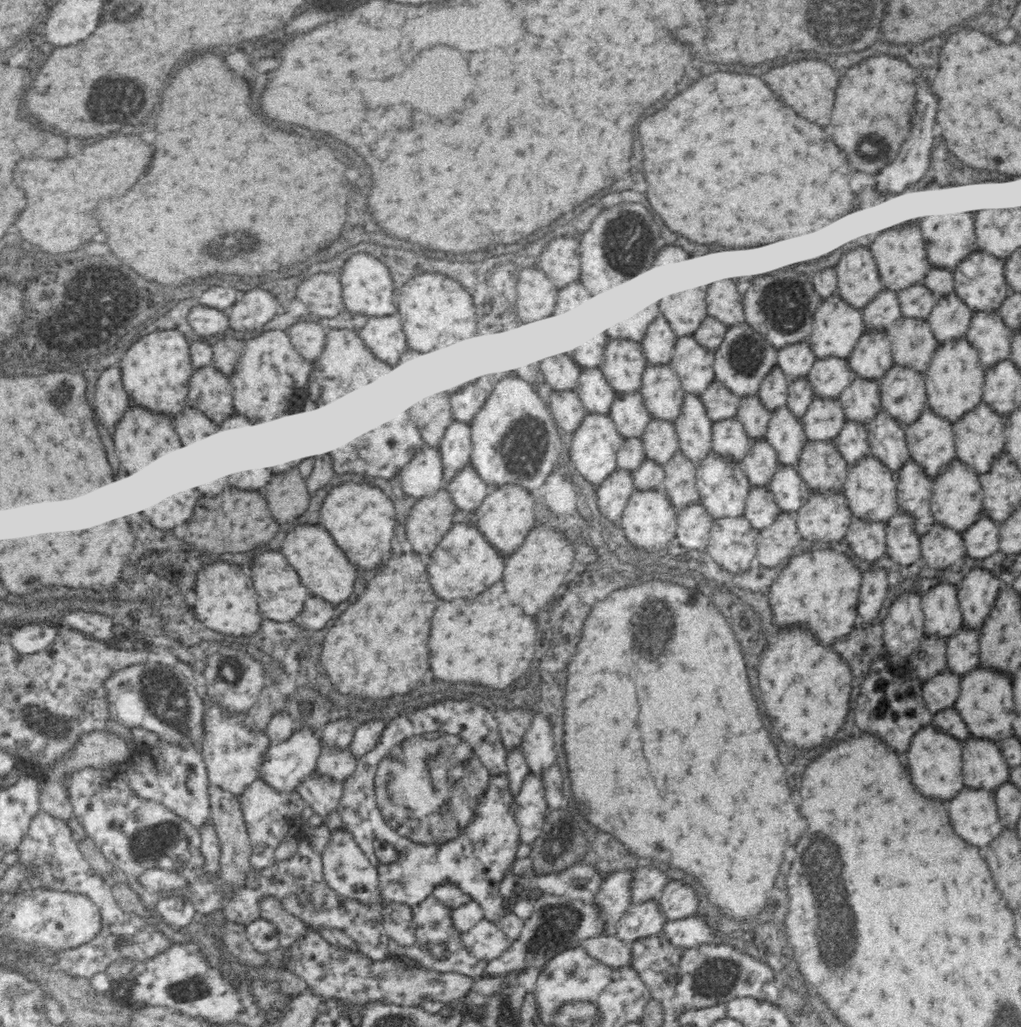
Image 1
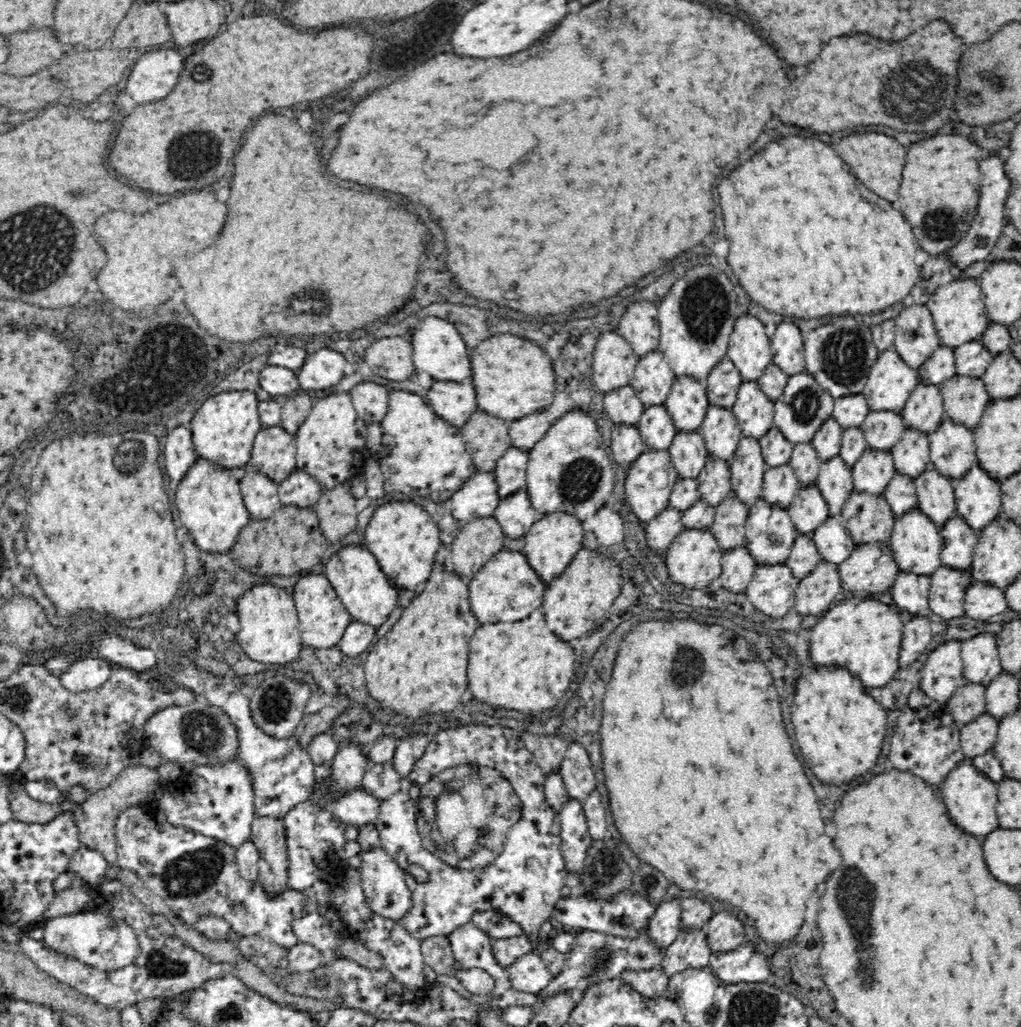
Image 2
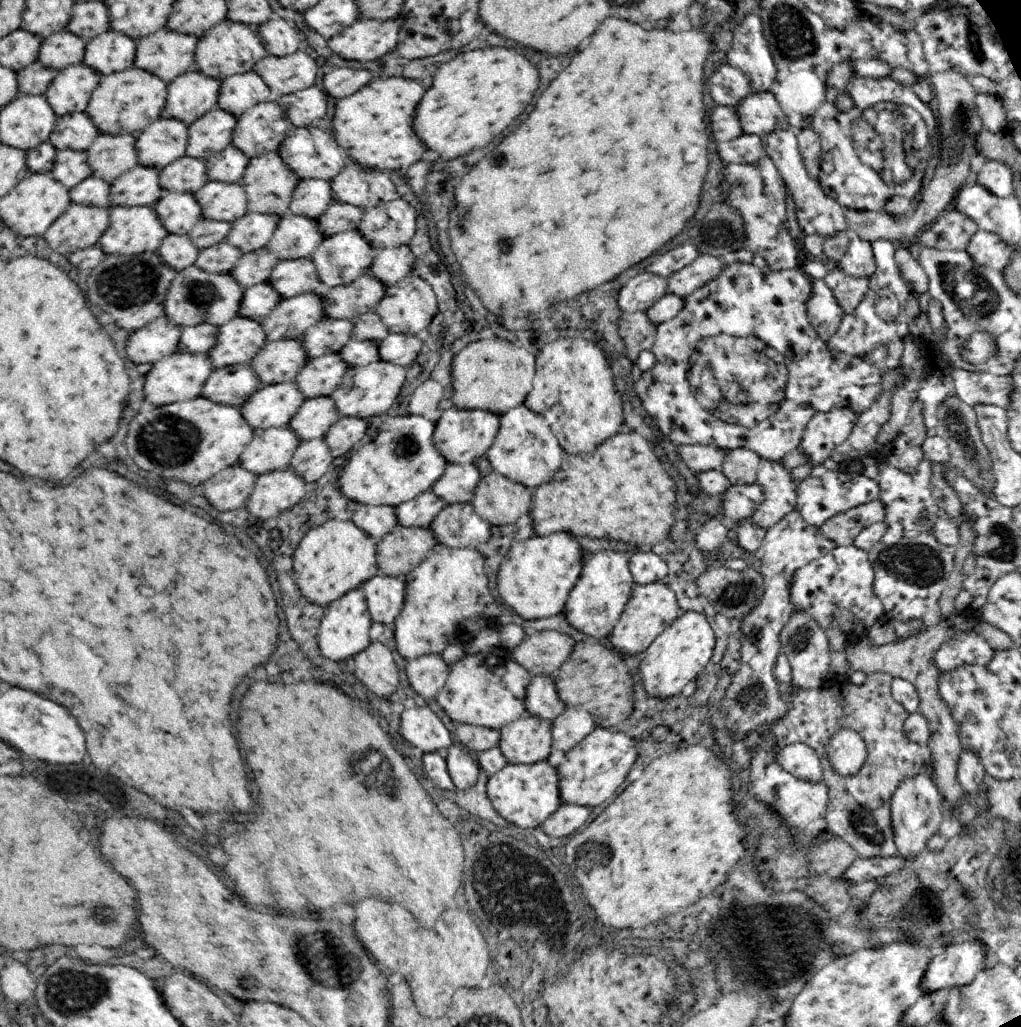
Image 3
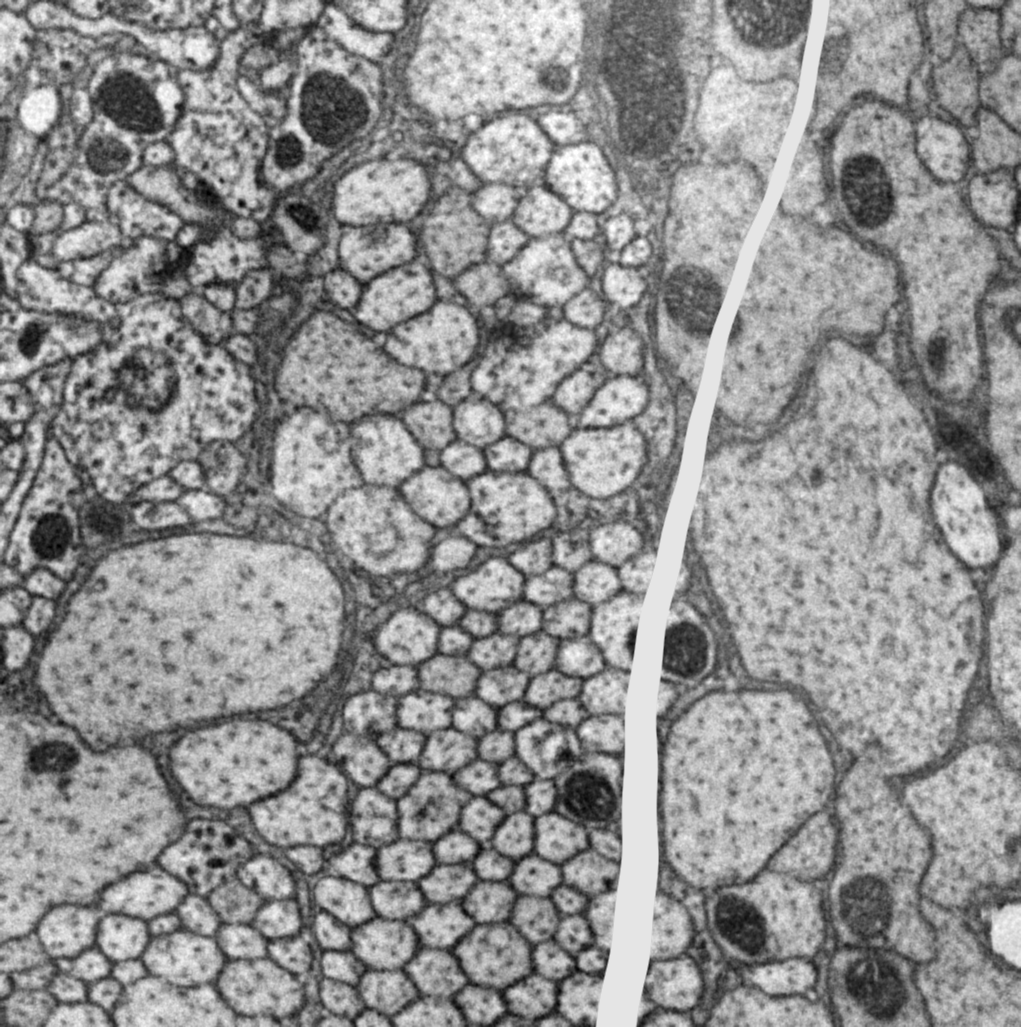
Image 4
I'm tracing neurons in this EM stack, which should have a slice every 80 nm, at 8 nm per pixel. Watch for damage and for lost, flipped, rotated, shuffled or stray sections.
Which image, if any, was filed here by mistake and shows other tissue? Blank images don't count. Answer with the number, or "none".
none

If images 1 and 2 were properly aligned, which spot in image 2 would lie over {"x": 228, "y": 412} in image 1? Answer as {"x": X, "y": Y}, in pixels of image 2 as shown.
{"x": 292, "y": 475}

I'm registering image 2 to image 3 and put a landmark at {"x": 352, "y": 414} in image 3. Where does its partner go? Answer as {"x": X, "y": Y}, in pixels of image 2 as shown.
{"x": 638, "y": 452}

